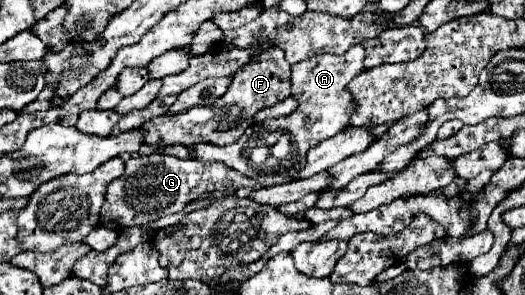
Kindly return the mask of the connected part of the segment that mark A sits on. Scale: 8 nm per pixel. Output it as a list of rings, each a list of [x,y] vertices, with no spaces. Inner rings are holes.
[[[355,45],[345,55],[315,55],[315,57],[309,57],[309,59],[297,63],[297,65],[291,65],[291,97],[295,97],[297,103],[299,103],[299,107],[291,115],[281,117],[281,119],[269,119],[265,123],[257,123],[257,125],[249,127],[231,145],[217,147],[217,145],[211,145],[211,143],[197,143],[189,149],[193,151],[193,155],[197,159],[221,161],[229,169],[235,169],[241,175],[255,179],[263,187],[293,181],[297,171],[301,171],[301,167],[305,167],[307,151],[311,147],[315,147],[317,143],[341,133],[343,125],[349,123],[351,113],[353,113],[353,99],[351,99],[349,91],[345,91],[345,87],[353,77],[357,77],[363,71],[363,59],[365,59],[365,49],[361,45]],[[263,127],[287,127],[287,131],[289,131],[287,133],[287,139],[289,139],[287,157],[277,159],[273,155],[273,151],[269,149],[269,157],[263,163],[251,161],[255,141],[259,139]]]

